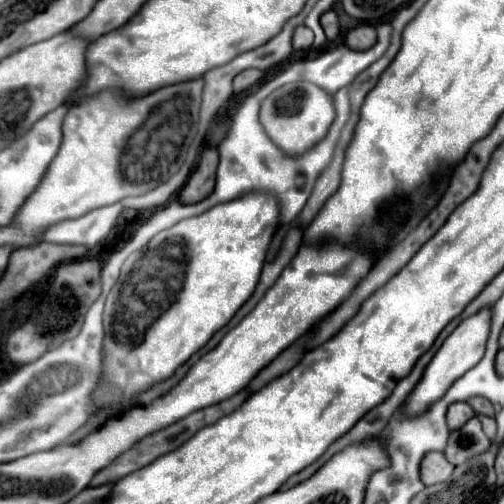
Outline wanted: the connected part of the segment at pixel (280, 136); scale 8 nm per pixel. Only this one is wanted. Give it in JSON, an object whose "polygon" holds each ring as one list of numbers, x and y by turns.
{"polygon":[[295,82,277,88,261,102,259,110,259,122,265,128,267,136,273,140,273,144,277,144,277,148,283,148,283,152,289,156,297,156,313,148,327,134,333,118,335,108,331,96,309,82]]}

